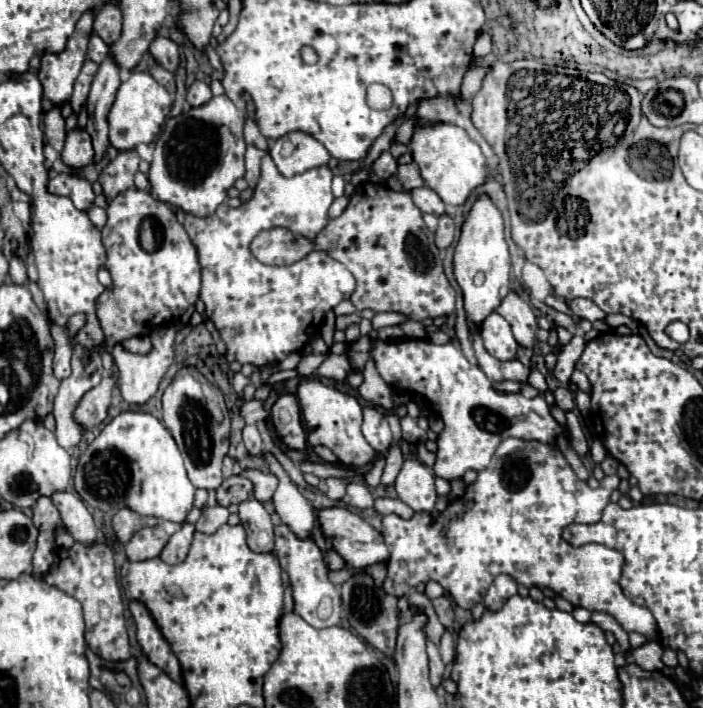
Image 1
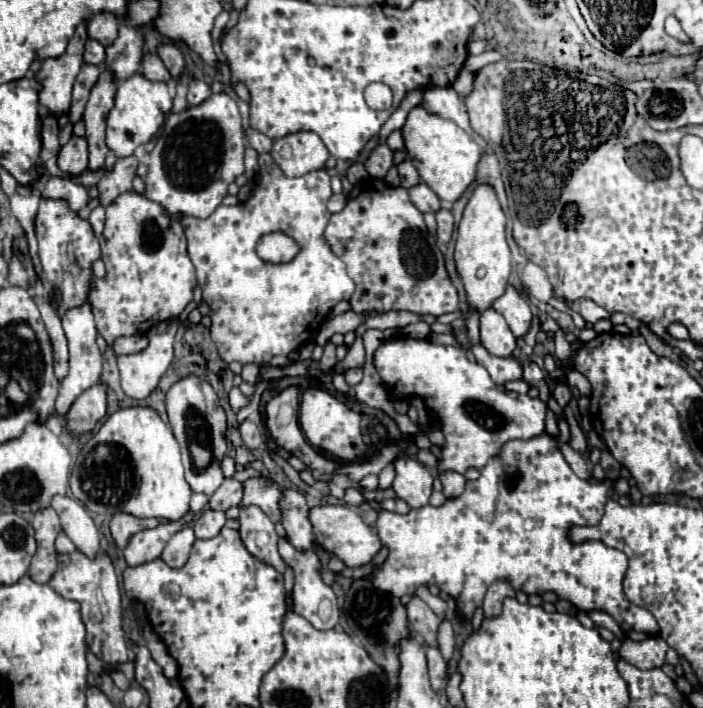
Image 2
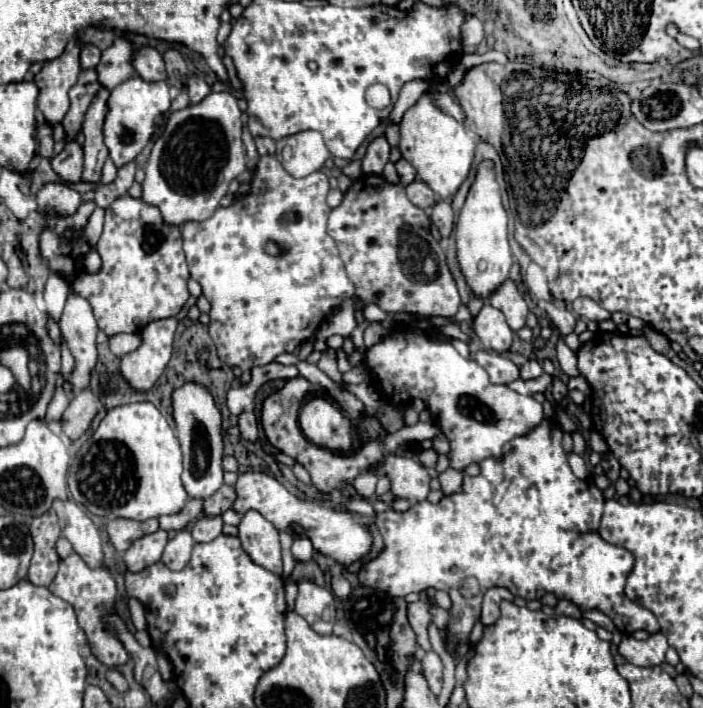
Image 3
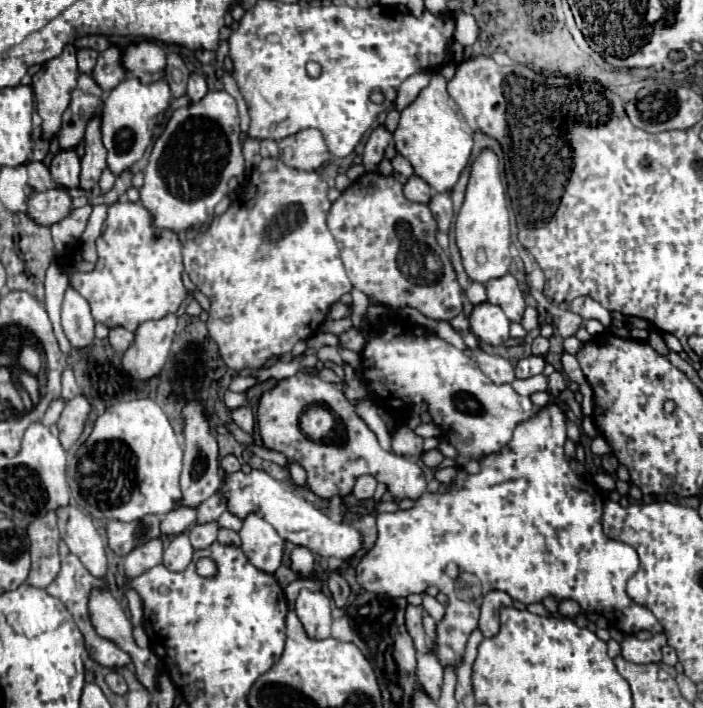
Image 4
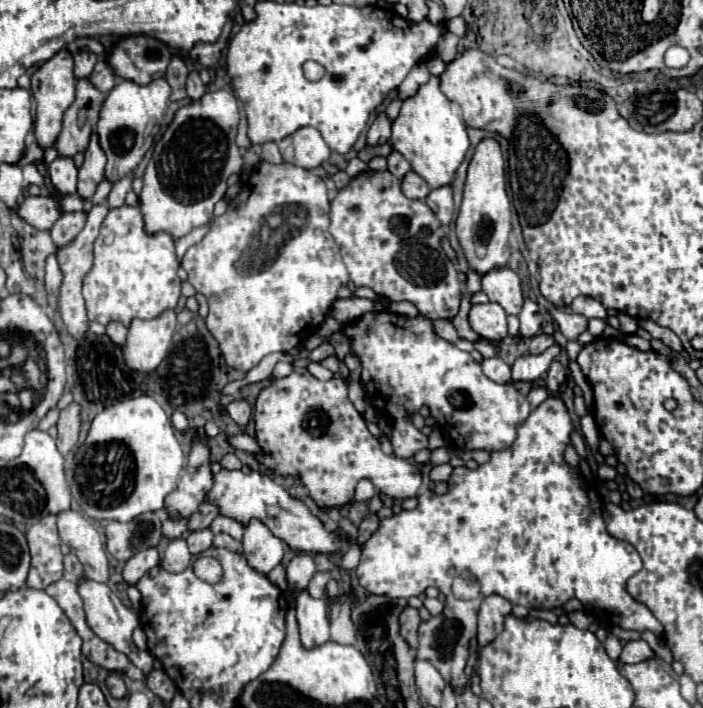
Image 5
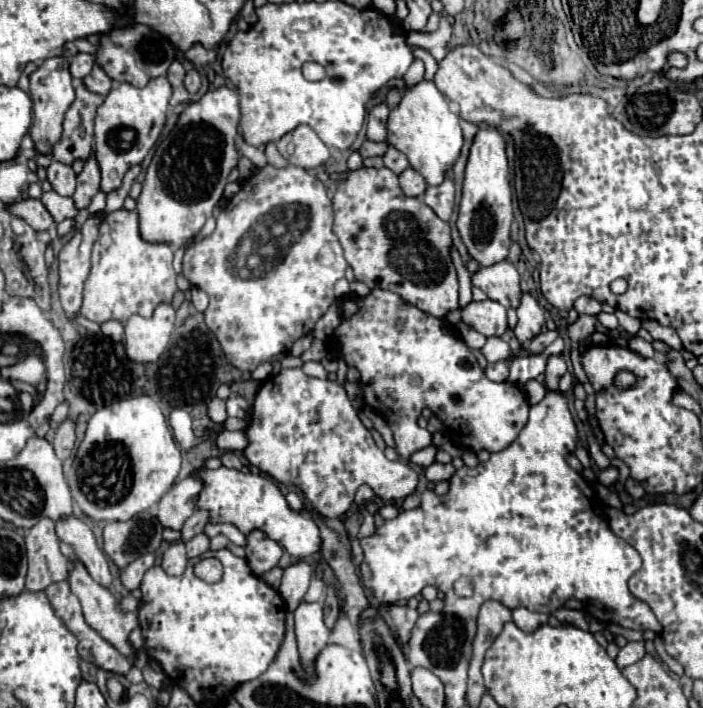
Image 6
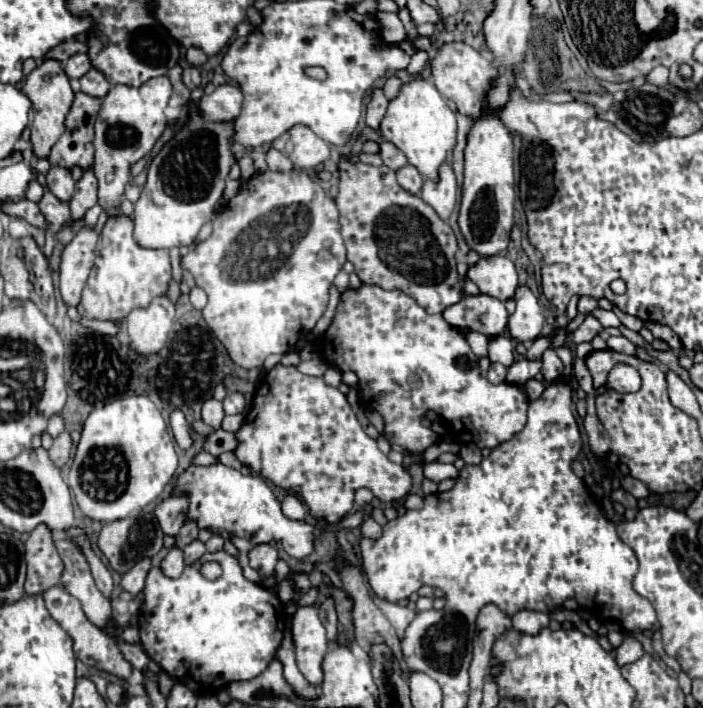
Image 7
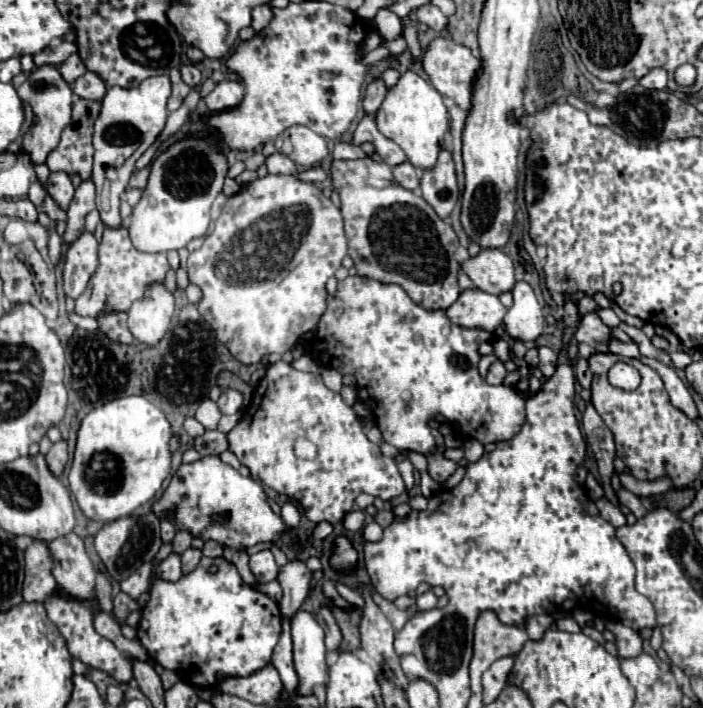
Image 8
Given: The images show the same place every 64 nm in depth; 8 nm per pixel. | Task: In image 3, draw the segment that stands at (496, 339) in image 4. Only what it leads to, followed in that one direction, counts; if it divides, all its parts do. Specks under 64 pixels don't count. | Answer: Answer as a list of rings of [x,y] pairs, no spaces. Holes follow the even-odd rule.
[[[488,302],[474,316],[472,330],[476,332],[476,336],[482,340],[486,348],[492,348],[496,352],[510,350],[514,332],[510,330],[504,314],[498,308],[492,308]]]

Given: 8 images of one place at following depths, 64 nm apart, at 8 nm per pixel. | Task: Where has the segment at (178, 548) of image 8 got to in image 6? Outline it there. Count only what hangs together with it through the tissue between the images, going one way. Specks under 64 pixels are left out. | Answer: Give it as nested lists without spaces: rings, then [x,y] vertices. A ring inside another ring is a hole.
[[[196,510],[196,512],[184,522],[184,526],[182,526],[182,530],[180,530],[180,534],[182,534],[182,542],[188,542],[192,536],[202,534],[202,530],[204,530],[206,524],[208,524],[208,512],[204,512],[204,510]]]

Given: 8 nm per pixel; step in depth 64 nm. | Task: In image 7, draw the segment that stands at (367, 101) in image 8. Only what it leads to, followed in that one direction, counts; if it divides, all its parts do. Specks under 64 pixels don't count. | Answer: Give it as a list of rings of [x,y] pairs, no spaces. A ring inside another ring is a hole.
[[[376,88],[376,90],[372,92],[370,102],[366,104],[366,124],[368,124],[370,128],[378,130],[380,120],[382,120],[384,112],[386,112],[386,106],[388,106],[388,98],[384,96],[384,90],[382,90],[382,88]]]

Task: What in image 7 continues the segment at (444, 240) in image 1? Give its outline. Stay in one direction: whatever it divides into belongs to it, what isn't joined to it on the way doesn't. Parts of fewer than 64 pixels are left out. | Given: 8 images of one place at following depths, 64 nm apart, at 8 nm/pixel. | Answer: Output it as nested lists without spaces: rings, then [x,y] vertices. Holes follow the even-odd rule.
[[[448,162],[440,164],[438,182],[424,180],[420,198],[426,204],[430,204],[442,220],[448,220],[448,216],[452,214],[452,210],[456,206],[456,178],[454,178],[452,166]]]

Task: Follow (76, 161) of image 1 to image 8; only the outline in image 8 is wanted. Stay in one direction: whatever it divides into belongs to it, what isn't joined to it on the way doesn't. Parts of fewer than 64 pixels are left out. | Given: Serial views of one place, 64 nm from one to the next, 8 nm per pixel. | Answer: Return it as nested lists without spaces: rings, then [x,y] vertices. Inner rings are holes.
[[[54,172],[50,174],[48,178],[48,188],[46,192],[50,194],[50,198],[62,208],[62,210],[68,210],[68,204],[72,202],[72,196],[74,196],[74,186],[68,178],[68,174],[64,172]]]

